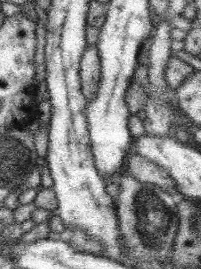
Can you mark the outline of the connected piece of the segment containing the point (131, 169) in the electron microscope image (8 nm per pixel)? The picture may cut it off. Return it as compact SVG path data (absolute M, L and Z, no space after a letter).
M133 153L133 155L126 157L121 173L130 173L141 183L152 183L159 189L178 197L176 185L169 172L149 161L145 156Z

